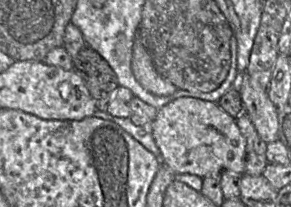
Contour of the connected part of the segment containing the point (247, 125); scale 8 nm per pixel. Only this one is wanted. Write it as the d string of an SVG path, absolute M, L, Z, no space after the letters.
M247 114L236 119L241 134L246 140L245 173L246 175L258 176L268 165L266 158L267 145L257 133L253 123Z

